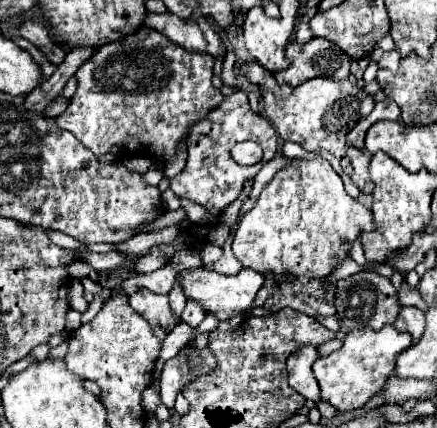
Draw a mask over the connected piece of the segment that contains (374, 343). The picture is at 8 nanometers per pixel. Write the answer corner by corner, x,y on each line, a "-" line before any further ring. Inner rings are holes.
392,325
374,331
370,327
354,329
346,333
346,339
338,351
332,351
328,357
316,359
312,365
314,377
318,379
322,399
326,399
338,411
350,411
362,407
370,397
374,397
382,387
388,375
394,371
394,357
412,345
412,337
396,331

